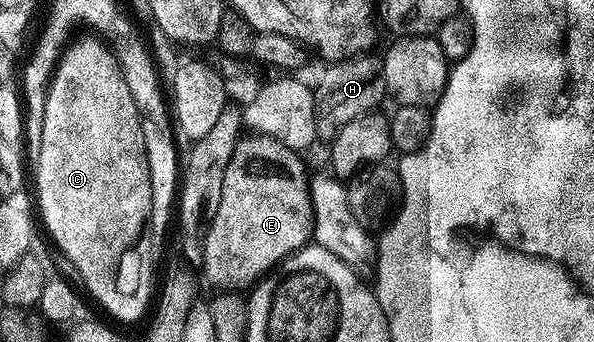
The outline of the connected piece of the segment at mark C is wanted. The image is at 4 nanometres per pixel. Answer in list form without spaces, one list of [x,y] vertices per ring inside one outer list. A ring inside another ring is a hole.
[[[86,33],[81,43],[70,42],[64,48],[63,57],[58,58],[55,66],[55,74],[50,78],[48,86],[48,99],[45,102],[45,112],[42,117],[42,131],[39,150],[41,150],[41,203],[39,199],[39,219],[49,226],[49,235],[57,242],[57,247],[65,251],[69,259],[73,259],[73,267],[79,273],[82,284],[88,279],[93,279],[93,290],[88,293],[101,295],[102,308],[110,311],[117,319],[125,323],[133,323],[137,315],[145,311],[144,298],[138,297],[139,292],[133,288],[133,279],[117,279],[117,255],[125,255],[125,247],[133,247],[133,231],[141,231],[146,226],[151,213],[151,173],[147,169],[147,157],[143,145],[143,129],[141,128],[141,110],[135,105],[135,97],[127,89],[127,81],[121,76],[121,66],[113,56],[113,48],[104,38],[93,33]]]

